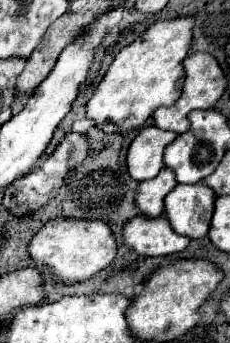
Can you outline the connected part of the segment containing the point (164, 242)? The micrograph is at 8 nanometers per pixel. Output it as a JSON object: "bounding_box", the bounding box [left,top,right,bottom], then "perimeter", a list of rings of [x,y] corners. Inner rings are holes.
{"bounding_box":[124,214,190,256],"perimeter":[[[140,214],[128,220],[124,226],[124,244],[144,256],[166,256],[182,252],[188,242],[190,238],[172,230],[166,216],[146,218]]]}

